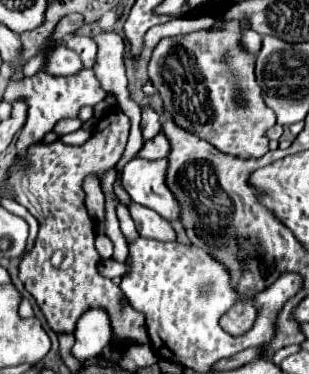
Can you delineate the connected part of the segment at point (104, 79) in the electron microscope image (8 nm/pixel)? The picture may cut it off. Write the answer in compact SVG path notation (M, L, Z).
M100 33L100 35L96 35L94 39L96 39L96 43L98 43L98 57L96 57L94 73L96 73L96 77L100 79L102 89L108 91L108 93L114 93L118 105L120 105L124 111L128 111L128 117L130 117L131 121L131 128L125 151L116 165L117 177L114 183L114 193L116 193L116 197L120 199L120 203L128 205L128 203L130 203L130 197L126 195L126 191L122 191L124 187L122 187L121 174L126 163L138 154L145 142L140 128L142 109L138 107L132 99L130 99L130 93L128 93L128 89L126 89L126 71L124 71L124 39L122 39L122 35L118 35L118 33Z

